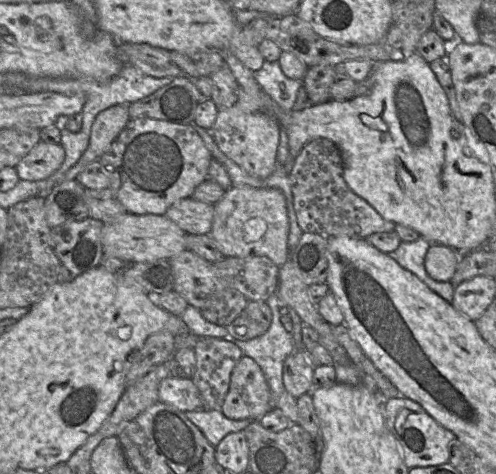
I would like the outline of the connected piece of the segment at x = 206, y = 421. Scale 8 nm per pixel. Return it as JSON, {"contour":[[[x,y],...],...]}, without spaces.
{"contour":[[[199,409],[185,412],[185,414],[214,447],[218,446],[228,434],[243,431],[252,422],[252,420],[248,419],[229,419],[221,410]]]}

